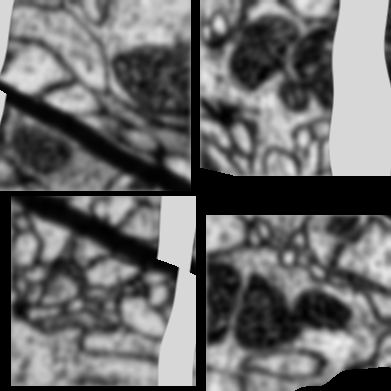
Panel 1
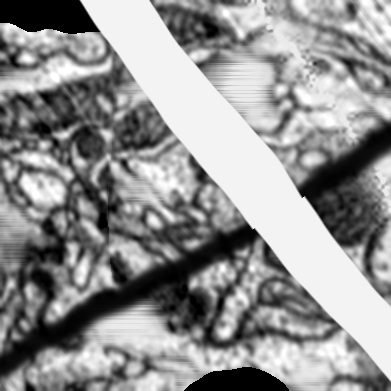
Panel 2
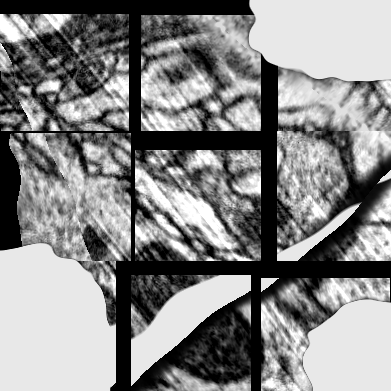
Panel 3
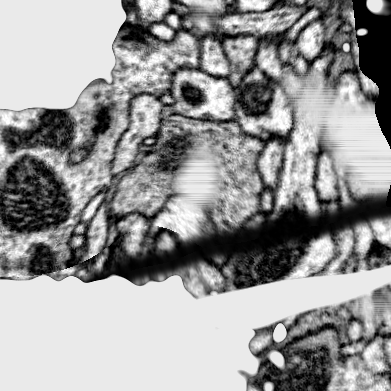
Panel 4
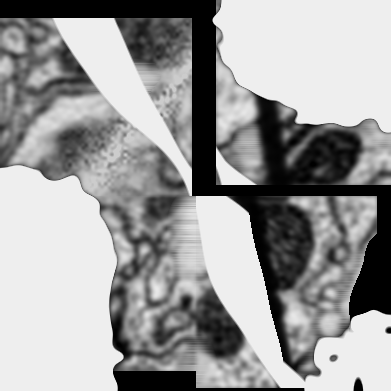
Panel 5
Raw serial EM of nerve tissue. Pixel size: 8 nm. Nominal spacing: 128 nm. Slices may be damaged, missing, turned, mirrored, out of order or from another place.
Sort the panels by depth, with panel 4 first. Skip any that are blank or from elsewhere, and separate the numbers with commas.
4, 5, 1, 3, 2

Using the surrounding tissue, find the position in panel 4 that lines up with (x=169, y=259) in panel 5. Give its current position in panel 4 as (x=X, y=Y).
(x=141, y=120)

